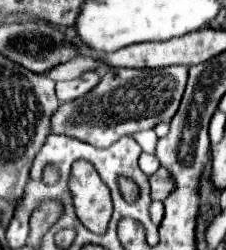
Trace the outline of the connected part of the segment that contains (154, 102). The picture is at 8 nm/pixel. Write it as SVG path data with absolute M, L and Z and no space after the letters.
M167 66L159 70L111 68L91 94L59 106L51 118L51 132L77 138L95 148L109 148L121 136L149 130L159 122L171 122L185 90L187 70L187 66Z

